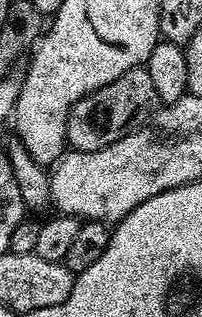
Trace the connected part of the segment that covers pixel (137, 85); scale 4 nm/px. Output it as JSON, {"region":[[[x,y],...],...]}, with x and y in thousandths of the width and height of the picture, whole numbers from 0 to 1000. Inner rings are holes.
{"region":[[[713,208],[629,221],[629,233],[589,233],[569,259],[391,309],[391,322],[351,334],[322,413],[337,464],[391,479],[510,473],[510,461],[589,448],[723,388],[782,328],[777,287],[748,262],[738,224]]]}

